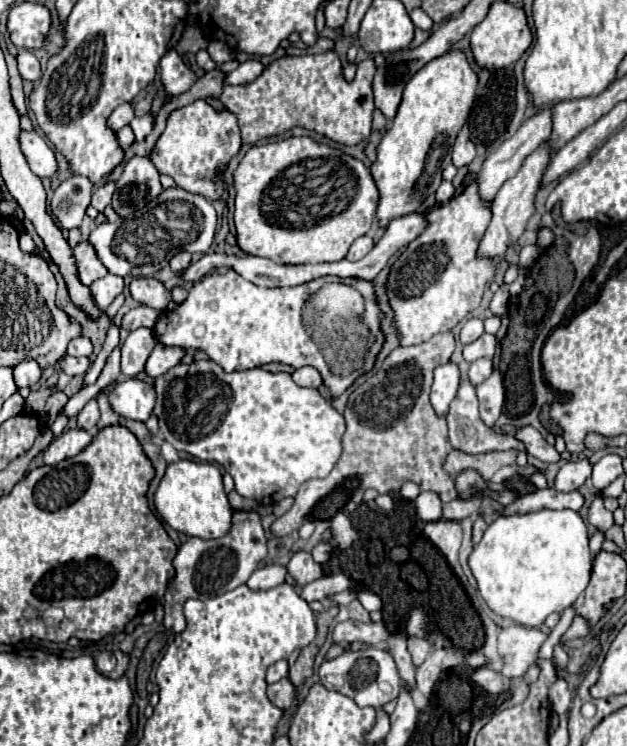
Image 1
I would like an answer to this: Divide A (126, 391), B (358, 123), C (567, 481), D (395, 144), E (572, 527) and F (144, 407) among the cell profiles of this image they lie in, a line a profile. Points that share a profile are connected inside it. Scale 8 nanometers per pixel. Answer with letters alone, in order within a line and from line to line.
A F
B
C
D
E

